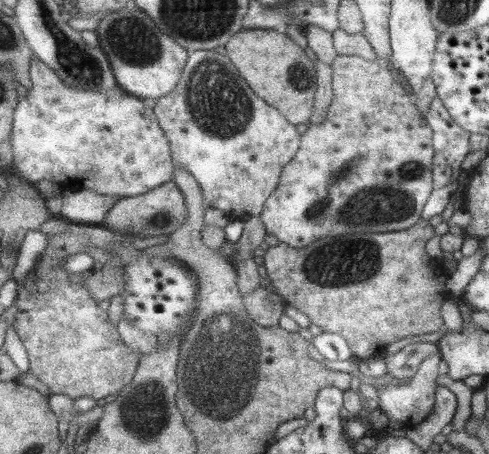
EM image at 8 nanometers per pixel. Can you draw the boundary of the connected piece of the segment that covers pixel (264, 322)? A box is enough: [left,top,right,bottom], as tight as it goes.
[242,286,286,327]

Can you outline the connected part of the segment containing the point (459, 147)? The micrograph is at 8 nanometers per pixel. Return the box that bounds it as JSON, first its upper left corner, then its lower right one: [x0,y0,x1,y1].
[421,96,470,219]

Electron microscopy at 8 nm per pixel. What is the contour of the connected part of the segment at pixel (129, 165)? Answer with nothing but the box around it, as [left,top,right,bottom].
[10,55,176,197]

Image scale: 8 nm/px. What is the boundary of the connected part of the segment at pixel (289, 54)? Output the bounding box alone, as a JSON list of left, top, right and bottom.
[226,29,316,124]

